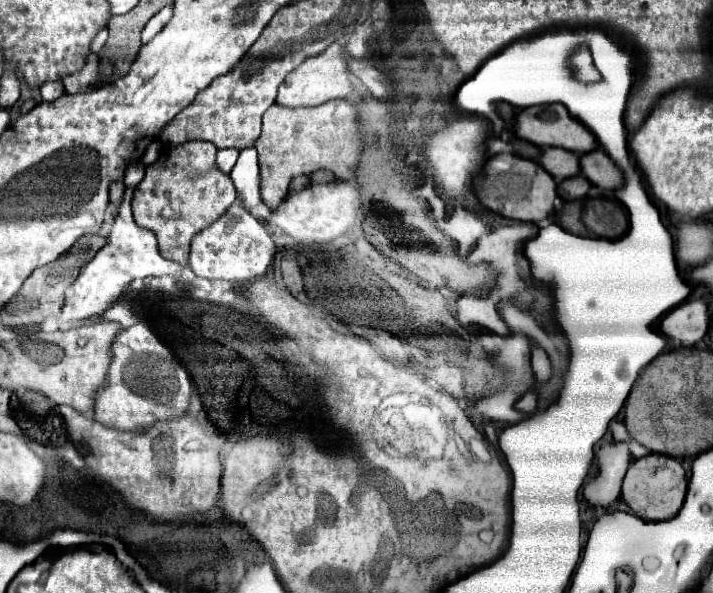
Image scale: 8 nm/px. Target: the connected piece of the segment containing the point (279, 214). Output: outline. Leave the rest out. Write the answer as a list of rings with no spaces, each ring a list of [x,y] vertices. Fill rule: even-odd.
[[[350,181],[310,183],[302,191],[286,197],[266,219],[266,229],[272,237],[288,237],[292,243],[330,243],[348,233],[360,221],[360,189]]]

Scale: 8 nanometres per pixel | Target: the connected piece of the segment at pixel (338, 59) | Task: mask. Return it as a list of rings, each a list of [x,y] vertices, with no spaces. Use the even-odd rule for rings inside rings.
[[[338,41],[338,43],[332,43],[320,55],[306,59],[306,63],[302,63],[298,69],[294,69],[284,79],[282,87],[278,89],[276,103],[282,107],[316,107],[326,101],[332,101],[332,99],[348,97],[354,91],[350,75],[348,75],[348,63],[346,63],[348,57],[350,55],[348,55],[344,43]]]

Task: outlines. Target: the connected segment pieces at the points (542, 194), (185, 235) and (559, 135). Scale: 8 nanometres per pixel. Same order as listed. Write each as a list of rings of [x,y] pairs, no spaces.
[[[502,153],[488,159],[484,167],[484,175],[476,179],[474,193],[478,195],[480,203],[488,209],[520,221],[542,221],[548,219],[554,213],[554,201],[558,197],[556,193],[556,181],[554,177],[540,167],[536,161],[524,159],[520,155]]]
[[[186,141],[176,147],[164,147],[158,159],[146,167],[146,175],[134,193],[134,219],[142,227],[150,227],[156,233],[160,251],[164,257],[188,263],[188,251],[192,237],[214,223],[234,201],[236,201],[236,187],[228,175],[216,169],[216,147],[208,141]]]
[[[540,105],[540,107],[528,107],[522,111],[516,119],[516,135],[522,139],[528,139],[540,147],[560,147],[572,153],[590,153],[598,149],[598,141],[594,133],[582,125],[578,119],[570,117],[568,109],[564,105]]]

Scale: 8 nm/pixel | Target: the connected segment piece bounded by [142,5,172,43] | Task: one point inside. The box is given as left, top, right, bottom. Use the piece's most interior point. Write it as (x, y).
(162, 17)

